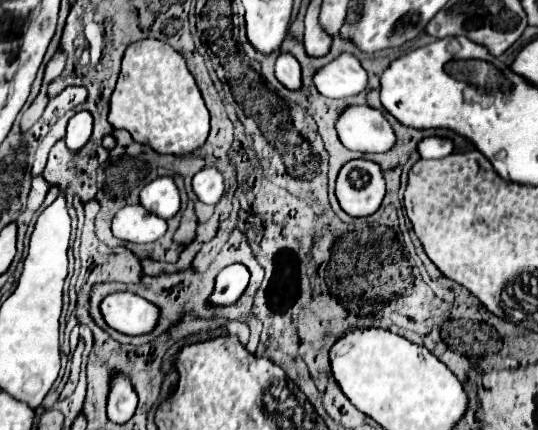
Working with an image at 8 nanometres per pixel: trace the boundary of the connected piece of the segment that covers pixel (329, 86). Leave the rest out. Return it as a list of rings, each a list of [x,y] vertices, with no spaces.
[[[342,53],[336,61],[328,63],[314,75],[314,85],[324,97],[346,99],[368,87],[368,75],[354,55]]]

